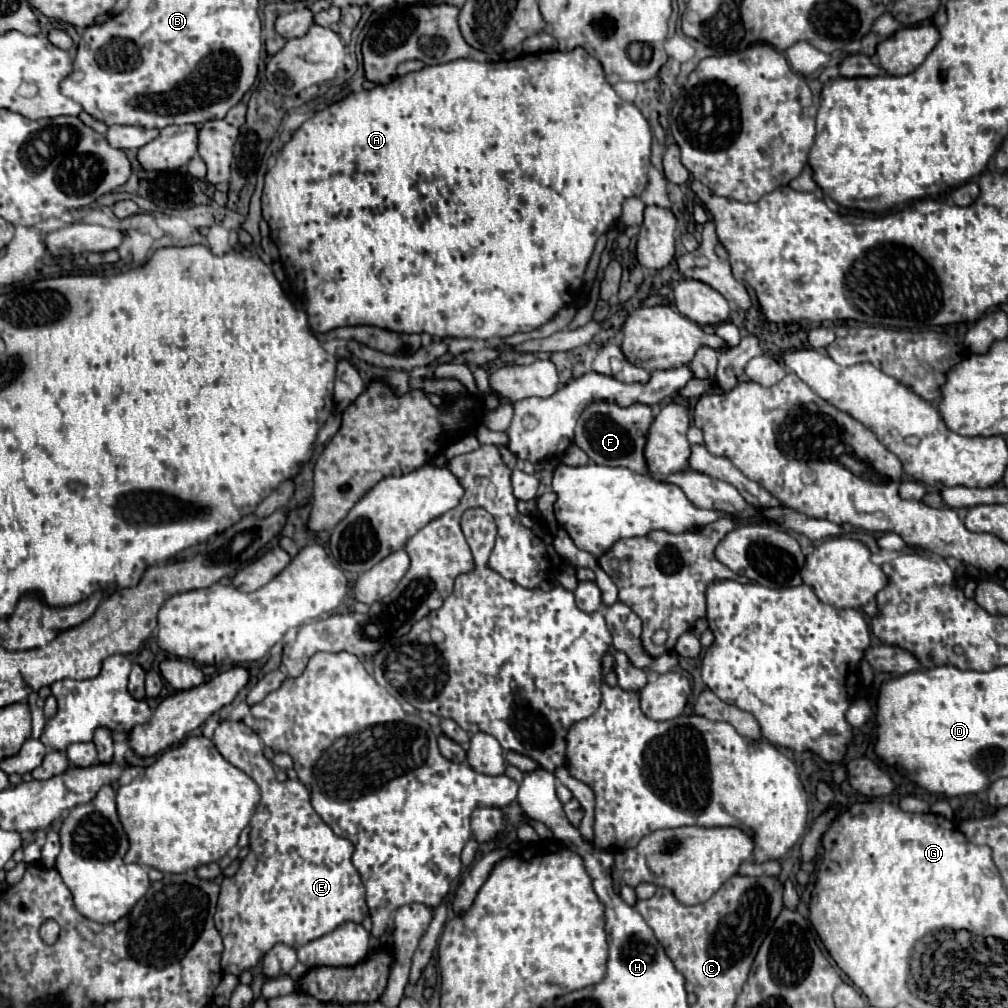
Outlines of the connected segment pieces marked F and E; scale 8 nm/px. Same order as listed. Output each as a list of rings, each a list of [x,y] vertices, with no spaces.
[[[595,401],[577,419],[575,429],[575,445],[581,447],[591,461],[609,467],[627,467],[635,473],[645,473],[645,457],[643,447],[647,441],[647,431],[653,421],[653,411],[649,405],[635,403],[631,407],[619,407],[607,401]]]
[[[223,721],[213,735],[213,743],[231,765],[247,773],[261,789],[261,803],[249,823],[249,855],[241,861],[241,867],[233,877],[223,879],[215,913],[215,927],[219,933],[223,921],[225,951],[221,967],[225,973],[241,975],[243,971],[253,969],[275,943],[305,945],[331,933],[335,927],[347,921],[361,923],[369,915],[369,907],[365,903],[363,881],[351,863],[351,855],[355,849],[353,843],[349,839],[337,837],[331,827],[323,823],[323,819],[309,803],[309,791],[299,779],[287,779],[283,783],[277,781],[271,761],[263,755],[263,743],[259,735],[243,721]]]

